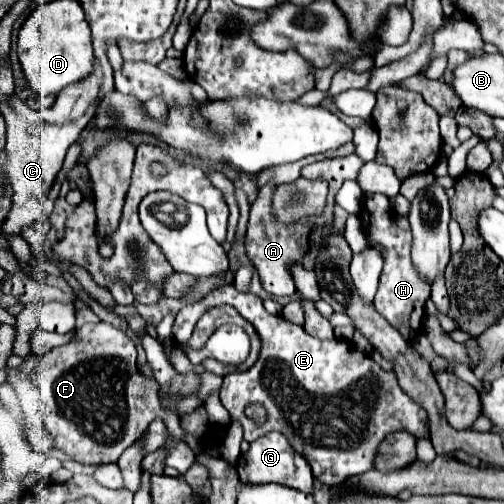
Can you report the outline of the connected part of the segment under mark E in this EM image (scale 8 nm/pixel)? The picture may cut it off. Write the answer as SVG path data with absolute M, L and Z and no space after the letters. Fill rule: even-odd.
M225 285L221 289L211 291L199 303L185 305L175 319L173 337L179 343L185 343L191 337L191 331L193 331L195 323L199 321L199 317L207 309L217 307L221 303L235 307L241 313L241 317L245 317L255 327L255 331L259 333L259 339L261 339L261 353L259 353L259 359L253 363L253 367L249 367L243 373L225 375L223 387L221 387L221 403L231 413L231 419L239 421L243 425L243 439L245 441L251 443L269 431L281 431L287 437L289 445L299 455L303 455L307 459L309 467L313 469L313 477L319 483L337 485L337 483L345 481L345 477L365 473L373 467L375 449L385 439L387 433L407 429L415 437L425 435L427 413L417 401L413 401L407 393L403 393L403 389L397 383L395 371L381 369L367 353L359 351L351 341L337 339L337 337L333 337L329 341L319 341L319 339L307 335L301 325L289 323L281 315L269 315L263 309L263 301L257 295L239 293L233 285ZM253 403L259 403L265 407L265 411L267 411L265 423L257 423L251 417L247 419L243 415L243 409Z

